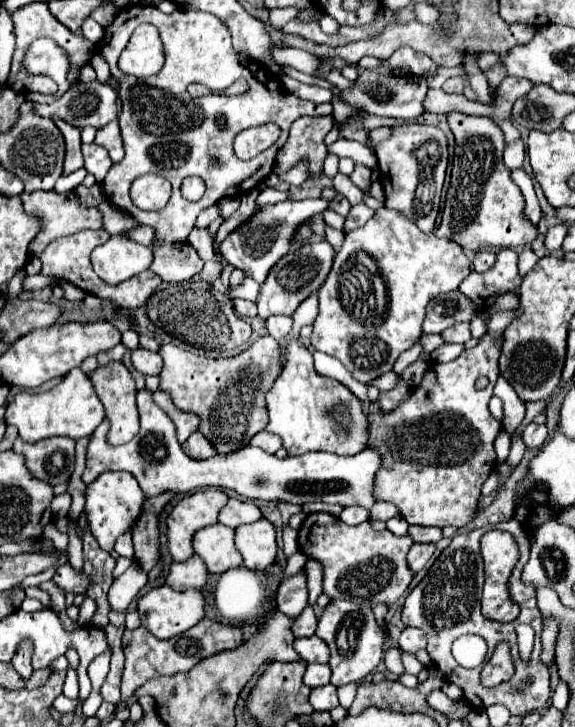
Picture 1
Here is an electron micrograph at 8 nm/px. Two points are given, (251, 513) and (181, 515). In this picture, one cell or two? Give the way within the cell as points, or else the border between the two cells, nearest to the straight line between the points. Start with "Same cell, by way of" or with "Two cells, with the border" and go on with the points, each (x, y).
Two cells, with the border (218, 523), (219, 513), (222, 511), (222, 508), (226, 506), (229, 498)

